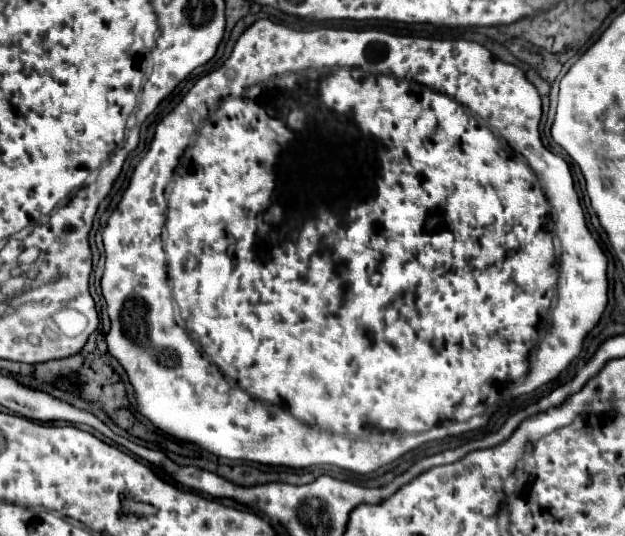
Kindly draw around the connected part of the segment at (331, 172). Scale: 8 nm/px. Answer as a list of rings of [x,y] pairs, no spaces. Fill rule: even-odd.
[[[258,19],[258,21],[256,21],[256,23],[254,23],[254,25],[250,25],[250,27],[248,27],[248,29],[246,29],[246,31],[244,31],[244,33],[242,33],[242,35],[240,35],[240,39],[238,39],[238,41],[236,41],[236,45],[234,45],[234,49],[232,49],[232,53],[230,53],[230,57],[228,57],[228,59],[226,59],[226,61],[224,61],[224,65],[222,65],[222,67],[220,67],[220,69],[216,69],[216,71],[212,71],[212,73],[208,73],[208,75],[204,75],[204,77],[200,77],[200,79],[198,79],[198,81],[196,81],[196,83],[194,83],[194,85],[192,85],[192,89],[190,89],[190,91],[188,91],[188,93],[186,93],[186,97],[184,97],[184,99],[182,99],[182,101],[180,101],[180,103],[178,103],[178,105],[176,105],[176,107],[174,107],[174,109],[172,109],[172,111],[170,111],[170,113],[168,113],[168,115],[166,115],[166,117],[164,117],[164,119],[162,119],[162,121],[160,121],[160,123],[158,123],[158,125],[156,125],[156,133],[154,133],[154,139],[152,139],[152,145],[150,145],[150,149],[148,149],[148,153],[146,153],[146,155],[144,155],[144,159],[142,159],[142,161],[140,161],[140,163],[138,163],[138,165],[136,165],[136,169],[134,169],[134,173],[132,173],[132,177],[130,177],[130,183],[128,183],[128,187],[126,187],[126,191],[124,191],[124,195],[122,195],[122,201],[120,201],[120,203],[118,203],[118,207],[116,207],[116,209],[114,209],[114,211],[112,211],[112,215],[110,215],[110,219],[108,219],[108,225],[106,225],[106,229],[104,229],[104,233],[102,233],[102,237],[104,237],[104,249],[106,249],[106,269],[104,269],[104,273],[103,273],[103,276],[102,276],[102,279],[101,279],[101,289],[102,289],[102,294],[103,294],[103,296],[104,296],[104,299],[106,299],[106,305],[108,305],[108,315],[110,315],[110,323],[112,323],[112,327],[110,327],[110,333],[108,333],[108,351],[110,351],[110,355],[112,355],[112,357],[116,357],[116,359],[118,359],[118,361],[120,361],[120,365],[122,365],[122,367],[124,367],[124,369],[126,369],[126,373],[128,373],[128,379],[130,379],[130,383],[132,383],[132,387],[134,387],[134,391],[136,391],[136,397],[138,397],[138,405],[140,405],[140,407],[138,407],[138,409],[140,409],[140,413],[142,413],[142,415],[144,415],[144,417],[148,417],[148,419],[150,419],[150,421],[152,421],[152,423],[154,423],[154,425],[156,425],[156,427],[158,427],[158,429],[160,429],[160,431],[164,431],[164,433],[168,433],[168,435],[172,435],[172,437],[176,437],[176,439],[184,439],[184,441],[192,441],[192,443],[198,443],[198,445],[202,445],[202,447],[204,447],[204,449],[208,449],[208,451],[210,451],[210,453],[214,453],[214,455],[218,455],[218,457],[226,457],[226,459],[244,459],[244,461],[256,461],[256,463],[261,463],[261,464],[264,464],[264,465],[272,465],[272,466],[282,466],[282,467],[286,467],[286,468],[290,468],[290,469],[300,469],[300,468],[305,468],[305,467],[310,467],[310,465],[336,465],[336,467],[338,467],[338,468],[341,468],[341,469],[352,469],[352,471],[353,471],[353,472],[354,472],[354,473],[358,473],[358,475],[362,475],[362,476],[364,476],[364,475],[369,475],[369,474],[371,474],[371,473],[373,473],[373,472],[375,472],[375,471],[376,471],[376,470],[377,470],[377,469],[378,469],[378,467],[382,467],[382,465],[386,465],[386,463],[390,463],[390,461],[394,461],[394,459],[398,459],[398,457],[400,457],[400,455],[404,455],[404,453],[406,453],[406,451],[410,451],[410,449],[414,449],[414,447],[418,447],[418,445],[420,445],[420,443],[424,443],[424,441],[430,441],[430,439],[436,439],[436,437],[440,437],[440,435],[438,435],[438,429],[434,429],[434,431],[428,431],[428,429],[430,429],[430,427],[434,427],[434,425],[438,425],[438,423],[444,423],[444,421],[466,421],[466,419],[470,419],[470,417],[473,417],[473,418],[472,418],[472,419],[471,419],[471,420],[469,420],[469,421],[468,421],[468,422],[469,422],[469,423],[471,423],[471,424],[472,424],[472,430],[474,430],[474,429],[478,429],[478,428],[481,428],[481,427],[483,427],[483,426],[485,426],[485,425],[486,425],[486,424],[487,424],[487,422],[488,422],[488,419],[487,419],[487,418],[486,418],[486,417],[485,417],[485,416],[482,416],[482,415],[481,415],[481,416],[475,416],[475,417],[474,417],[474,415],[480,415],[480,413],[482,413],[482,411],[484,411],[484,409],[482,409],[482,407],[484,407],[484,405],[482,405],[482,403],[484,403],[484,401],[486,401],[486,399],[490,399],[490,397],[496,397],[496,389],[498,389],[498,387],[500,387],[500,385],[504,385],[504,383],[512,383],[512,381],[516,381],[516,379],[520,379],[520,377],[522,377],[522,375],[524,375],[524,373],[526,373],[526,369],[528,369],[528,363],[530,363],[530,355],[532,355],[532,349],[534,349],[534,347],[536,347],[536,343],[538,343],[538,331],[540,331],[540,325],[542,325],[542,323],[546,323],[546,321],[548,321],[548,335],[546,335],[546,337],[544,337],[544,339],[542,339],[542,341],[540,341],[540,349],[538,349],[538,355],[536,355],[536,359],[534,359],[534,361],[532,361],[532,365],[530,365],[530,375],[524,375],[524,377],[522,377],[522,383],[518,383],[518,387],[516,387],[516,395],[522,395],[522,393],[530,393],[530,391],[534,391],[534,389],[538,389],[538,387],[540,387],[540,385],[544,385],[544,383],[548,383],[548,381],[552,381],[552,379],[556,379],[556,377],[558,377],[558,375],[560,375],[560,371],[564,371],[564,369],[566,369],[566,367],[568,367],[568,365],[570,365],[570,361],[572,361],[572,359],[574,359],[574,357],[576,357],[576,355],[578,355],[578,353],[580,353],[580,347],[582,347],[582,339],[584,339],[584,337],[586,337],[586,333],[588,333],[588,331],[590,331],[590,329],[592,329],[592,327],[594,327],[594,325],[596,325],[596,323],[598,323],[598,319],[600,319],[600,315],[602,315],[602,311],[604,311],[604,307],[606,307],[606,303],[608,303],[608,279],[606,279],[606,263],[608,263],[608,261],[606,261],[606,257],[604,257],[604,253],[602,253],[602,249],[600,249],[600,247],[598,247],[598,243],[596,243],[596,241],[594,241],[594,237],[592,237],[592,235],[590,235],[590,231],[588,231],[588,229],[586,229],[586,221],[584,221],[584,213],[582,213],[582,207],[580,207],[580,201],[578,201],[578,195],[576,195],[576,191],[574,191],[574,183],[572,183],[572,175],[570,175],[570,169],[568,169],[568,163],[566,163],[566,161],[564,161],[564,159],[563,159],[563,158],[562,158],[562,157],[560,157],[560,156],[558,156],[558,155],[556,155],[556,154],[554,154],[554,153],[550,153],[550,151],[548,151],[548,148],[546,148],[546,147],[545,147],[545,146],[544,146],[544,145],[542,145],[542,141],[540,141],[540,131],[538,131],[538,125],[540,125],[540,115],[542,115],[542,109],[540,109],[540,95],[538,95],[538,91],[536,91],[536,87],[534,87],[534,85],[532,85],[532,83],[530,83],[530,81],[528,81],[528,79],[526,79],[526,77],[524,77],[524,73],[522,73],[522,69],[518,69],[518,67],[516,67],[516,65],[510,65],[510,63],[502,63],[502,61],[500,61],[500,59],[496,59],[496,57],[494,57],[494,55],[492,55],[492,53],[490,53],[490,51],[488,51],[488,49],[486,49],[486,47],[484,47],[484,45],[480,45],[480,43],[474,43],[474,41],[466,41],[466,39],[428,39],[428,37],[410,37],[410,35],[397,35],[397,34],[393,34],[393,33],[390,33],[390,32],[388,32],[388,31],[387,31],[387,30],[383,30],[383,29],[380,29],[380,28],[371,28],[371,29],[362,29],[362,30],[349,30],[349,29],[332,29],[332,27],[318,27],[318,29],[313,29],[313,28],[312,28],[312,27],[311,27],[311,28],[309,28],[309,29],[308,29],[308,28],[307,28],[307,29],[302,29],[302,30],[296,30],[296,29],[295,29],[295,28],[292,28],[292,27],[289,27],[289,26],[287,26],[287,25],[285,25],[285,24],[284,24],[284,23],[281,23],[281,22],[273,22],[273,21],[270,21],[270,19]],[[488,125],[490,125],[490,127],[492,127],[492,129],[494,129],[494,131],[496,131],[496,133],[498,133],[498,135],[500,135],[500,137],[502,137],[502,139],[504,139],[504,141],[506,141],[506,143],[508,143],[508,145],[510,145],[510,147],[514,147],[514,149],[516,149],[516,151],[518,151],[518,153],[520,153],[520,155],[518,155],[518,153],[514,153],[514,151],[512,151],[512,149],[510,149],[510,147],[508,147],[508,145],[506,145],[506,143],[504,143],[504,141],[502,141],[502,139],[496,139],[496,135],[494,135],[494,133],[492,133],[492,129],[490,129],[490,127],[488,127]],[[220,143],[228,143],[228,155],[224,155],[224,153],[222,153],[222,147],[224,147],[224,145],[220,145]],[[526,161],[528,161],[528,163],[530,163],[530,167],[534,167],[534,173],[536,173],[536,175],[534,175],[534,173],[532,173],[532,169],[530,169],[530,167],[528,167],[528,185],[524,185],[524,183],[526,183]],[[172,173],[174,173],[174,179],[176,179],[176,181],[174,181],[174,183],[176,183],[176,185],[174,185],[174,191],[172,191],[172,193],[170,193],[170,197],[168,197],[168,211],[166,211],[166,221],[164,221],[164,227],[166,227],[166,231],[168,231],[168,241],[166,241],[166,247],[164,247],[164,243],[162,243],[162,233],[160,233],[160,197],[164,197],[164,189],[166,189],[166,185],[168,185],[168,181],[170,181],[170,179],[172,179]],[[320,203],[326,203],[326,205],[330,205],[330,211],[334,211],[334,219],[326,219],[326,217],[318,217],[318,207],[320,207]],[[544,217],[548,217],[548,219],[550,219],[550,221],[552,221],[552,223],[556,223],[556,225],[554,225],[554,231],[552,231],[552,227],[546,227],[546,225],[544,225],[544,223],[546,223],[546,219],[544,219]],[[554,237],[558,237],[558,239],[560,239],[560,257],[558,257],[558,261],[556,261],[556,255],[554,255],[554,253],[556,253],[556,251],[554,251],[554,245],[552,245],[552,243],[554,243]],[[172,299],[174,299],[174,301],[176,301],[176,303],[178,303],[178,307],[180,307],[180,315],[182,315],[182,319],[184,319],[184,323],[186,323],[186,331],[188,331],[188,333],[186,333],[186,331],[184,331],[184,329],[182,329],[182,327],[180,327],[180,325],[178,325],[178,323],[176,323],[176,319],[174,319],[174,305],[172,305]],[[362,429],[372,429],[372,431],[392,431],[392,433],[401,433],[401,434],[402,434],[402,433],[403,433],[403,434],[416,434],[416,433],[418,433],[418,431],[426,431],[426,433],[418,433],[418,435],[402,435],[402,439],[392,439],[392,441],[390,441],[390,443],[374,443],[374,441],[364,441],[364,439],[350,439],[350,437],[346,437],[346,433],[348,433],[348,435],[354,435],[354,437],[360,437],[360,435],[362,435]]]

